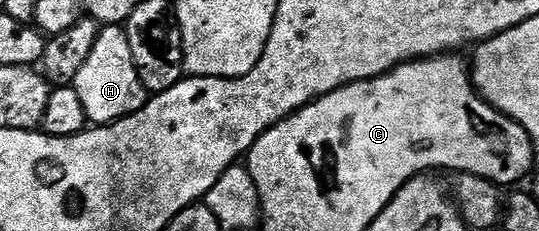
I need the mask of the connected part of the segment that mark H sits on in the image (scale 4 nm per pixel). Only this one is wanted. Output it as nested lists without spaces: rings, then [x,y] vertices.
[[[104,25],[100,28],[100,36],[94,41],[94,47],[90,49],[90,55],[76,74],[74,86],[78,93],[78,101],[82,101],[82,109],[86,109],[86,117],[89,124],[107,125],[116,123],[119,119],[130,117],[138,113],[148,104],[150,92],[142,85],[138,77],[138,69],[134,65],[134,57],[130,53],[130,41],[128,32],[120,25]]]

